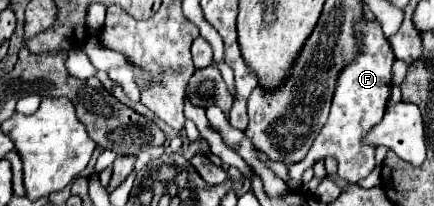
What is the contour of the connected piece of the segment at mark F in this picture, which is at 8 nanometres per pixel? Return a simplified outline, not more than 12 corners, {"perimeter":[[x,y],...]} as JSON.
{"perimeter":[[376,18],[354,26],[360,50],[336,78],[330,116],[290,190],[328,154],[356,184],[374,170],[394,54]]}

